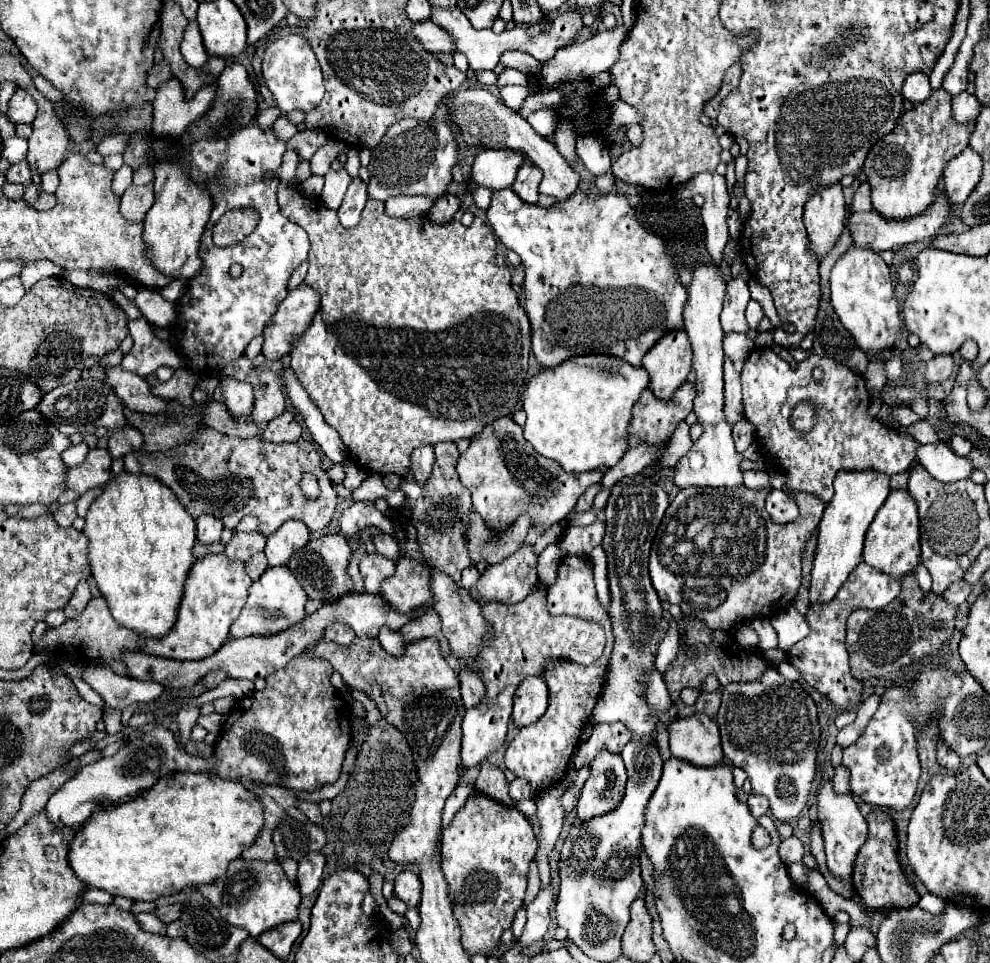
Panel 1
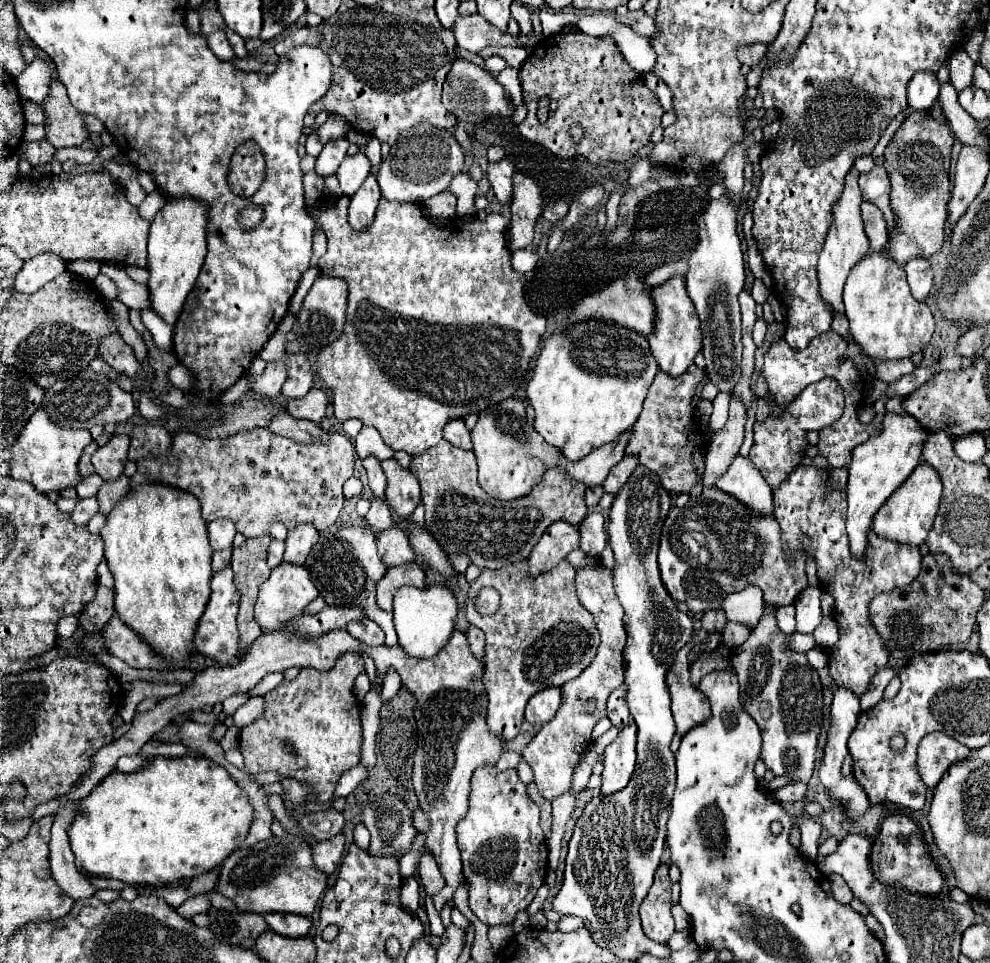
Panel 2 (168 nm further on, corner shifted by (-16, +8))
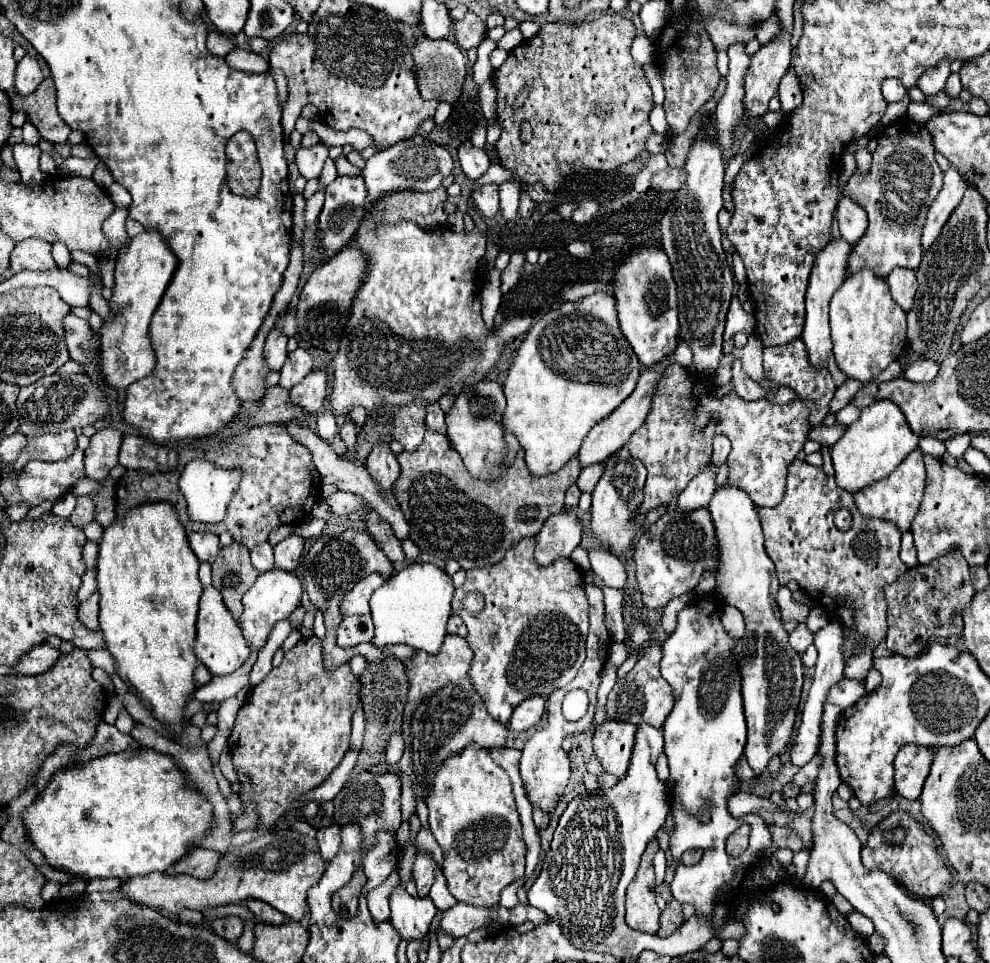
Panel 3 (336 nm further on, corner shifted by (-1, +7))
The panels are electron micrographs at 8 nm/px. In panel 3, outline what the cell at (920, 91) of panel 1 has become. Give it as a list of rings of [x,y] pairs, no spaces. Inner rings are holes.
[[[885,79],[883,81],[883,97],[891,103],[891,101],[901,101],[907,95],[907,87],[899,81],[899,79]]]

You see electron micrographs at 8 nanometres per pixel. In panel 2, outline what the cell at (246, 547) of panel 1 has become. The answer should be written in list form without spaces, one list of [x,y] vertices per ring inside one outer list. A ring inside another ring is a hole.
[[[270,536],[248,538],[242,546],[232,548],[230,566],[234,570],[234,584],[240,592],[238,630],[242,648],[248,648],[262,634],[254,620],[254,602],[258,596],[258,586],[270,576],[270,568],[266,564],[266,550],[270,540]]]

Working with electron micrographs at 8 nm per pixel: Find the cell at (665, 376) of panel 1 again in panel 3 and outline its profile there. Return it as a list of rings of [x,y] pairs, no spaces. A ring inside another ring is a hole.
[[[643,245],[637,247],[615,273],[617,317],[623,335],[631,343],[643,367],[659,365],[675,353],[679,343],[679,311],[673,275],[669,277],[669,259],[665,251]]]

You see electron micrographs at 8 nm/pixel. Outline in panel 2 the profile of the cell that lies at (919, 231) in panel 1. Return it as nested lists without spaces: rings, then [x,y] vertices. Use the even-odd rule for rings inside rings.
[[[862,202],[862,220],[870,238],[870,252],[882,252],[882,248],[888,244],[888,230],[880,208],[872,202]]]

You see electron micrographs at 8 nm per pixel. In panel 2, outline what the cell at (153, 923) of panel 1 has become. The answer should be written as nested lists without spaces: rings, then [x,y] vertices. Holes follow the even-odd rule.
[[[202,894],[202,896],[192,896],[188,898],[180,908],[176,908],[180,912],[180,916],[184,918],[192,918],[194,914],[200,914],[200,912],[208,912],[210,910],[210,898],[208,894]]]

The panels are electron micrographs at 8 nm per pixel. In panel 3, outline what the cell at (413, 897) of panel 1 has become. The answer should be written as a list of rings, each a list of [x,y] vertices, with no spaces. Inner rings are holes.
[[[419,853],[415,857],[415,863],[413,863],[413,879],[415,879],[417,891],[419,891],[421,897],[427,897],[429,895],[429,889],[431,889],[433,879],[435,879],[433,873],[435,873],[433,871],[433,863],[423,853]]]

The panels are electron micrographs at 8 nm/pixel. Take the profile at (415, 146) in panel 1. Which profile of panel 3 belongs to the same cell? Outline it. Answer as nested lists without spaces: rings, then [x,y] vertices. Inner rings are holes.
[[[415,135],[411,139],[399,141],[383,151],[377,151],[371,159],[367,159],[367,165],[363,169],[363,179],[369,191],[369,201],[381,201],[397,191],[413,189],[413,191],[433,191],[441,187],[443,179],[451,173],[453,159],[449,151],[421,135]]]

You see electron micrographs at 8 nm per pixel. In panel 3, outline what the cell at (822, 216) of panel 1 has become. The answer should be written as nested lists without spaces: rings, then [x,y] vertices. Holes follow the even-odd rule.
[[[831,239],[821,253],[817,253],[813,269],[811,269],[811,277],[809,277],[809,285],[807,285],[807,315],[805,315],[805,329],[801,339],[805,341],[805,347],[809,351],[809,359],[813,365],[827,365],[827,357],[831,355],[831,331],[829,331],[829,299],[831,295],[839,289],[839,285],[845,281],[847,277],[847,257],[851,253],[851,245],[845,239]]]

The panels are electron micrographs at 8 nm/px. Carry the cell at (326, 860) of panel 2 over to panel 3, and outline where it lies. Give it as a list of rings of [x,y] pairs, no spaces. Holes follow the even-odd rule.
[[[331,825],[331,827],[321,827],[317,829],[317,843],[319,843],[319,851],[323,861],[331,861],[339,849],[341,843],[341,835],[339,835],[339,825]]]

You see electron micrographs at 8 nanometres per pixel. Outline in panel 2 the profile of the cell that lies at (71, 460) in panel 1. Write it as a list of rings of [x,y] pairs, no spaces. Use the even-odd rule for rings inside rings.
[[[92,442],[84,452],[82,452],[82,458],[80,458],[80,462],[78,462],[78,474],[80,474],[80,478],[86,478],[86,476],[90,476],[90,474],[94,474],[94,466],[92,466],[92,462],[90,462],[90,456],[96,452],[96,442]]]

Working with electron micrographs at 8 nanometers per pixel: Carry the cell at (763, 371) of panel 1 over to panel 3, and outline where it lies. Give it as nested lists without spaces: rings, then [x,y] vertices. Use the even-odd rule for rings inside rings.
[[[795,339],[783,347],[765,347],[763,349],[763,371],[765,371],[767,381],[795,389],[795,393],[803,401],[811,401],[811,403],[817,401],[817,409],[811,413],[811,425],[823,423],[823,419],[829,415],[829,403],[831,403],[837,387],[835,387],[833,377],[831,377],[827,367],[819,367],[819,369],[813,367],[813,363],[807,357],[805,343],[801,339]]]

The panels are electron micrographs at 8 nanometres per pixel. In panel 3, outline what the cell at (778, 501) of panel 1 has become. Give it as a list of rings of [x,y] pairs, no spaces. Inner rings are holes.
[[[799,459],[789,465],[783,501],[775,507],[759,507],[759,517],[765,549],[775,563],[779,583],[787,585],[787,581],[797,581],[809,599],[817,603],[817,607],[823,607],[831,621],[843,627],[843,659],[853,657],[859,643],[875,651],[887,633],[881,587],[893,583],[907,571],[907,565],[899,559],[899,529],[891,521],[859,515],[853,495],[837,487],[835,479],[827,477],[823,469]],[[841,509],[847,509],[853,519],[847,531],[837,529],[833,523],[835,513]],[[837,597],[841,601],[839,609]]]

